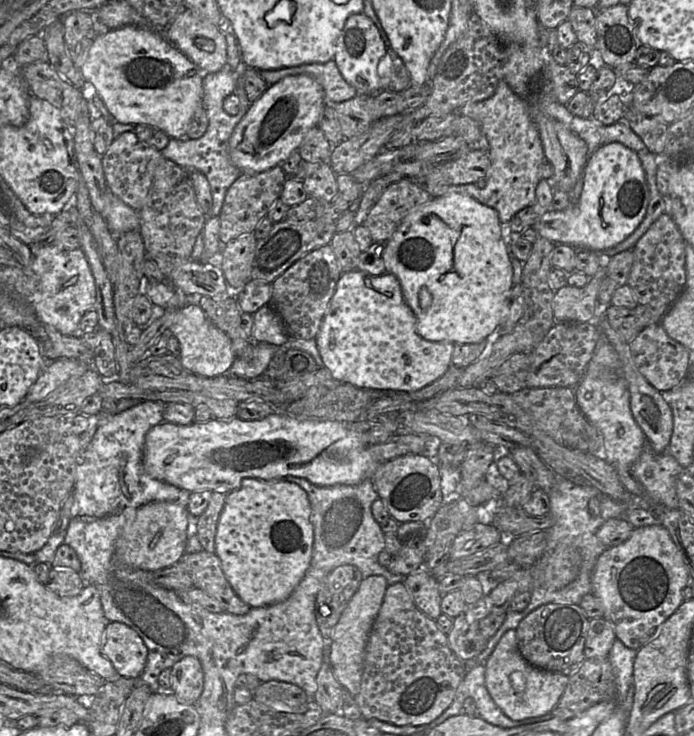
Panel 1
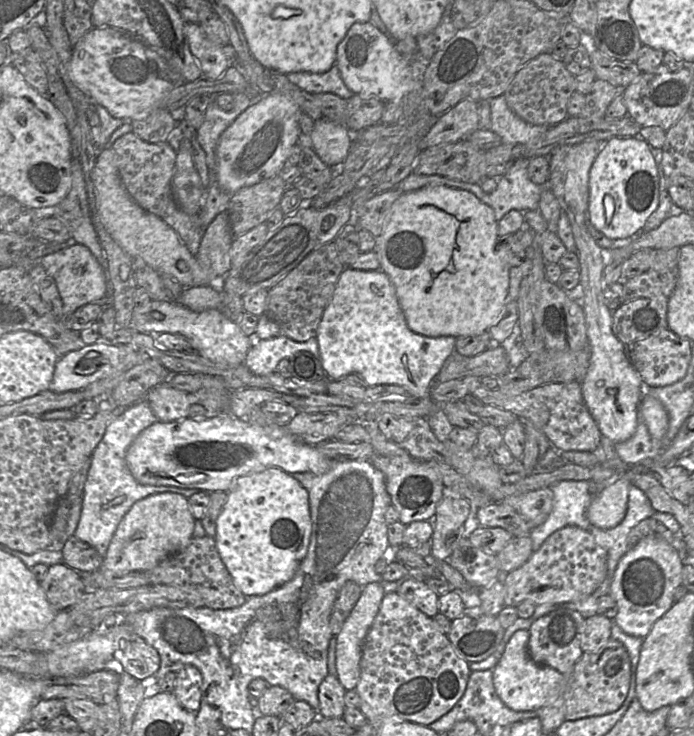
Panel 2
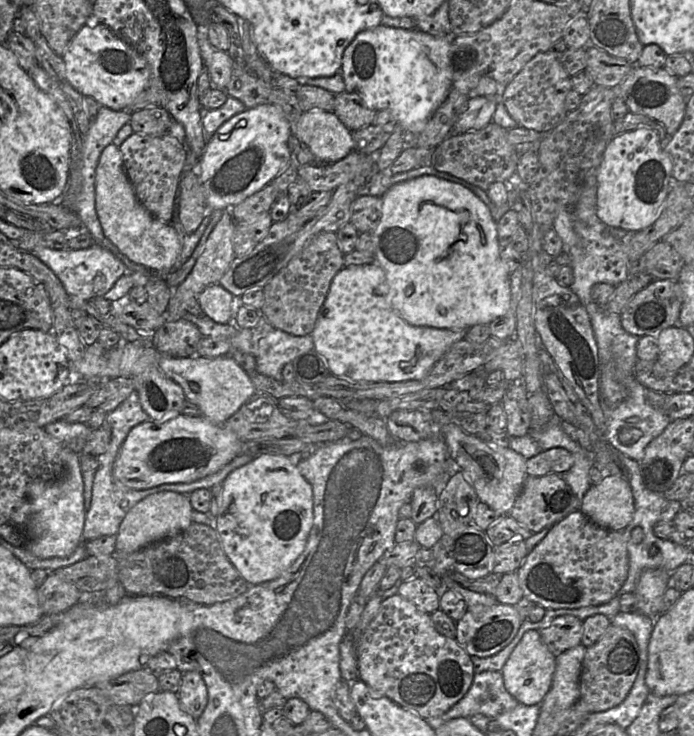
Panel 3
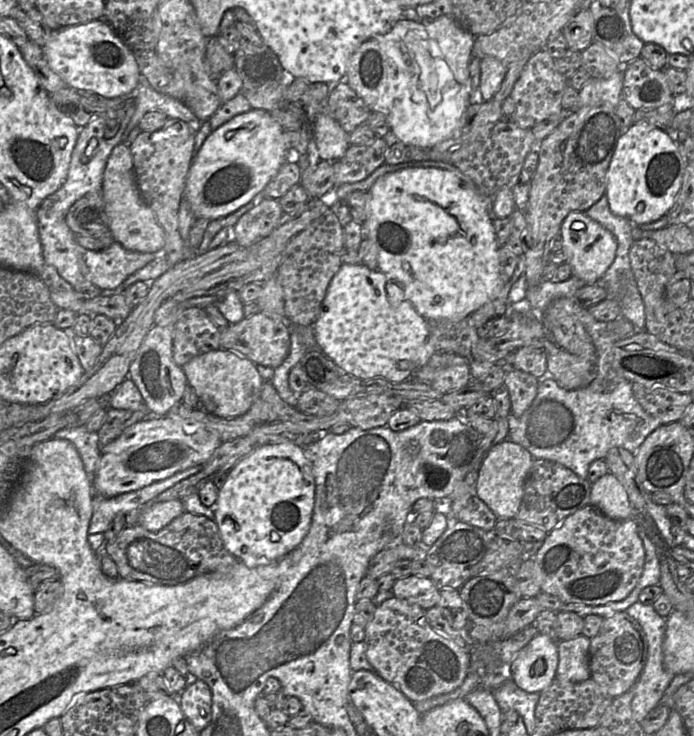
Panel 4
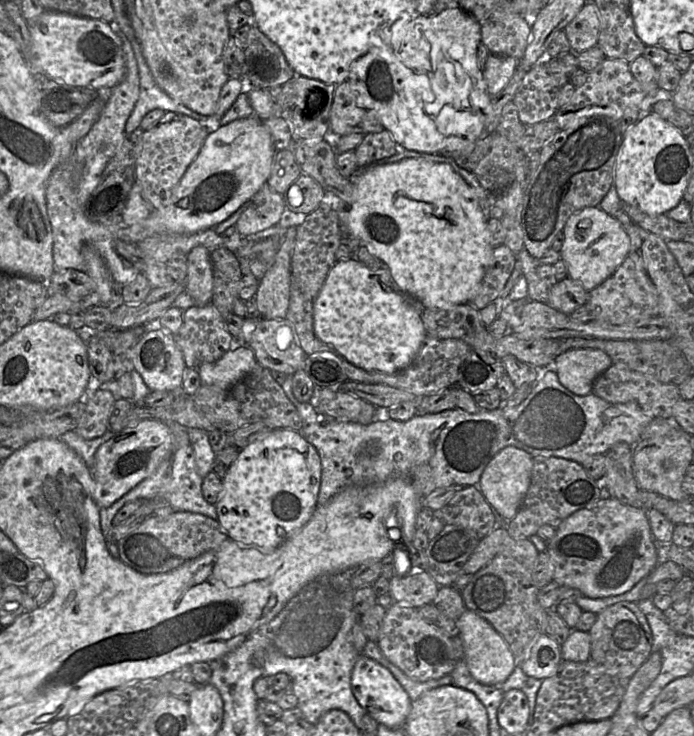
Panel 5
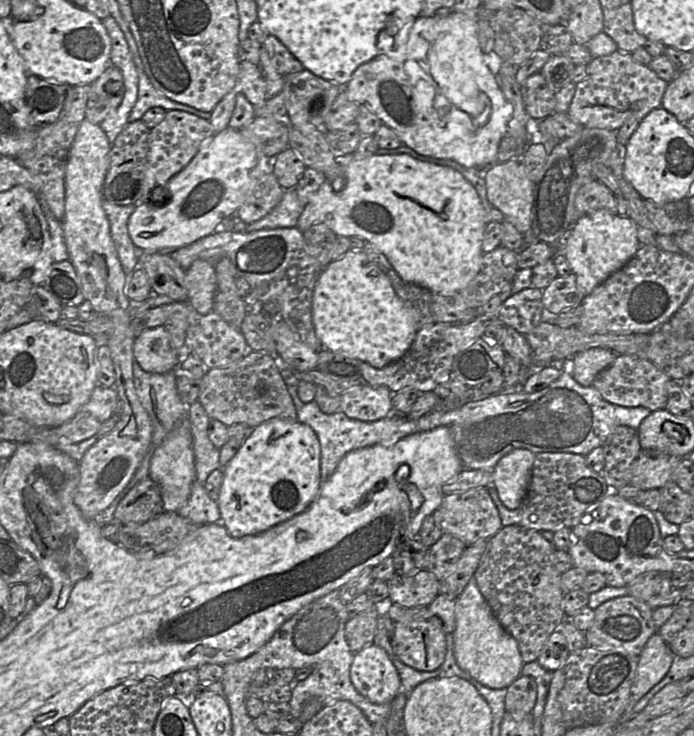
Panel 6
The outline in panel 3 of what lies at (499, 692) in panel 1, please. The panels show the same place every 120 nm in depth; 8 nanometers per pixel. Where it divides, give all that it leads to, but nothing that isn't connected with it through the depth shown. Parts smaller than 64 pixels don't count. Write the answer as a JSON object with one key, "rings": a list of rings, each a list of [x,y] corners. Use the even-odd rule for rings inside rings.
{"rings":[[[527,631],[501,669],[507,692],[524,705],[540,705],[549,691],[555,671],[555,656],[542,642],[539,631]]]}

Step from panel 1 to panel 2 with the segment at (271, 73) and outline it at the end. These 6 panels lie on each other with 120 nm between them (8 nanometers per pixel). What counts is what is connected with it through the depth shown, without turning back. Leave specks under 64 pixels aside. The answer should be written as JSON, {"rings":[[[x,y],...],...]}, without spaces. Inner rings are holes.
{"rings":[[[336,65],[324,73],[295,72],[287,74],[287,78],[310,94],[332,93],[344,100],[354,95],[344,84]]]}

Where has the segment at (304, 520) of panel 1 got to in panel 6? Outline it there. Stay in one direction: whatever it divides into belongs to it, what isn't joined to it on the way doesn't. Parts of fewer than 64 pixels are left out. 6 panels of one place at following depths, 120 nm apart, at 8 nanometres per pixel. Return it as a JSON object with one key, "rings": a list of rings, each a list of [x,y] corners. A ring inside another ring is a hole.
{"rings":[[[274,418],[254,428],[223,470],[217,499],[221,523],[233,538],[263,533],[304,513],[321,488],[321,448],[316,433],[299,421]]]}

